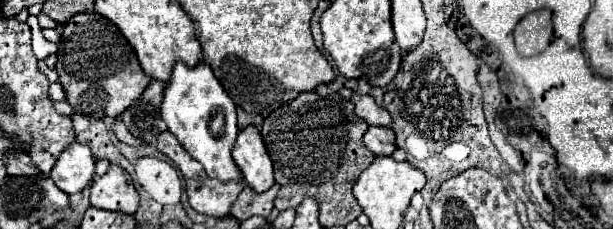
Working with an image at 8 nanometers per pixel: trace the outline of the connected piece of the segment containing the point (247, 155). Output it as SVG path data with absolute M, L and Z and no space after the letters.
M249 124L239 132L237 142L233 146L233 160L243 172L245 182L255 192L265 192L273 186L273 162L267 154L257 126Z

